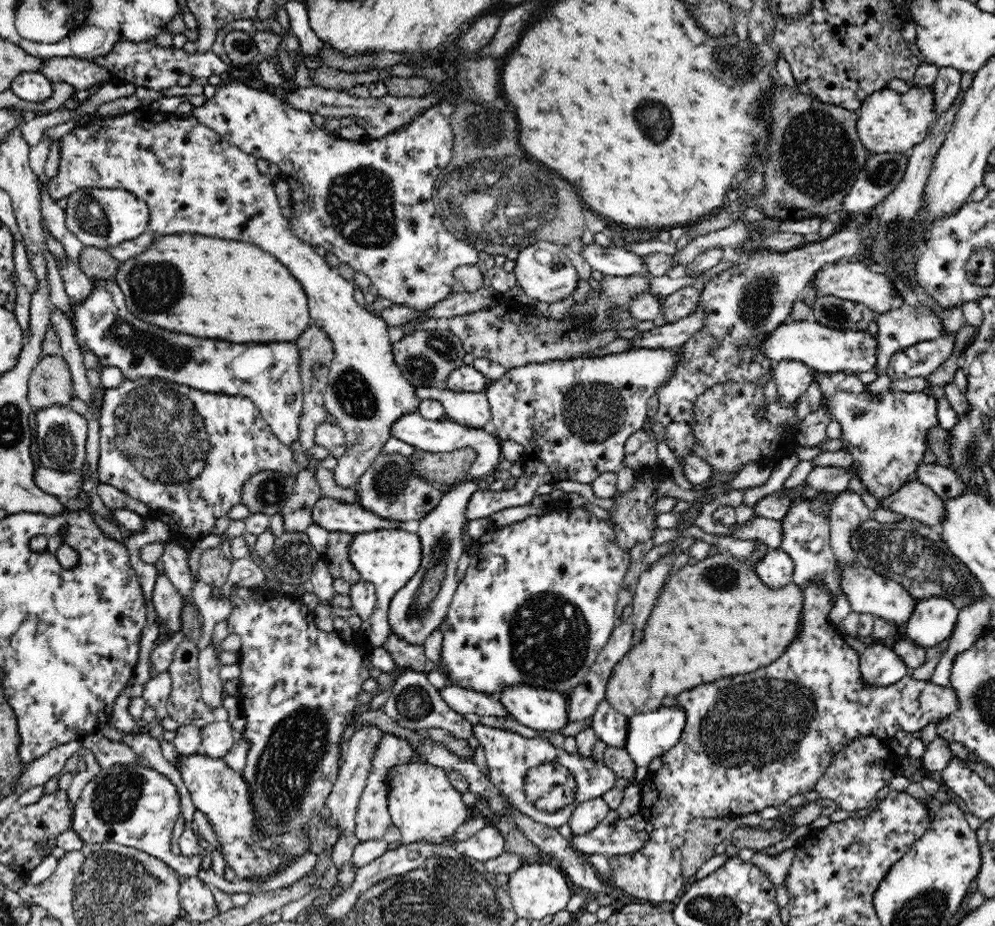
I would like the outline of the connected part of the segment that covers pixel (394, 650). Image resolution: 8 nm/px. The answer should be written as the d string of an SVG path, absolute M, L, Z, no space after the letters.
M391 632L384 641L383 650L386 650L386 653L394 659L398 667L411 668L411 671L424 673L427 657L423 646L407 644L406 641L394 635L394 632Z

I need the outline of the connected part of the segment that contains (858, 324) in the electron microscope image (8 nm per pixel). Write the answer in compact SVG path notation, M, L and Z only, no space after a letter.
M819 295L811 308L817 323L836 330L866 331L870 321L877 318L866 305L832 295Z

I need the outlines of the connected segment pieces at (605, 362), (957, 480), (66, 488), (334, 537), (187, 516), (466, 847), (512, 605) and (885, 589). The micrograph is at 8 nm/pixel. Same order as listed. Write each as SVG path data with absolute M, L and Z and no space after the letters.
M628 348L626 351L620 353L613 353L604 355L602 357L586 356L576 357L568 360L555 360L540 363L530 363L526 366L519 366L518 368L507 369L502 378L499 380L490 380L486 386L486 397L488 397L488 404L491 410L491 421L489 427L502 441L515 440L519 442L524 450L521 454L521 463L523 466L523 473L517 480L513 489L503 489L502 491L491 491L480 488L472 494L470 502L468 502L466 510L466 518L468 521L476 520L476 518L488 518L500 510L512 508L512 506L526 506L526 504L535 503L538 499L536 488L540 484L556 483L560 480L574 480L574 482L582 482L582 484L592 484L600 474L605 472L617 472L624 460L624 444L630 438L630 434L634 434L637 430L643 428L648 417L648 408L645 406L646 402L657 393L657 390L671 377L671 372L679 363L679 349L664 350L663 348Z
M924 463L918 466L918 481L929 486L941 499L958 498L960 494L974 491L973 483L966 483L956 471L935 463Z
M40 467L34 472L34 480L38 488L62 500L77 498L82 491L82 475L78 472L62 473L50 468Z
M329 531L327 548L321 557L334 578L342 578L351 585L361 581L360 573L348 559L348 548L354 542L354 534Z
M148 377L138 380L122 378L118 387L107 388L105 390L103 404L100 408L99 423L100 455L97 467L99 482L110 484L118 488L118 490L126 492L128 496L142 502L149 517L162 520L162 522L170 526L172 534L186 538L193 545L198 540L202 540L207 534L210 534L216 521L219 518L226 517L228 511L241 502L241 490L244 483L251 476L262 472L262 470L274 470L296 477L299 470L299 465L293 457L294 452L290 449L289 445L285 445L282 441L278 440L278 437L276 437L269 428L269 425L263 420L260 409L249 398L242 395L209 393L172 381L149 379Z
M491 822L466 841L455 843L455 849L471 860L486 862L505 852L505 840Z
M583 506L571 507L566 510L558 508L557 511L537 516L531 515L525 520L511 525L487 531L476 541L472 548L478 552L476 568L467 568L462 581L458 582L453 594L449 609L447 610L447 623L450 628L443 634L443 644L440 654L440 671L448 678L448 684L467 690L474 690L485 695L502 693L506 688L515 685L528 685L536 689L550 690L567 695L574 687L581 685L584 676L596 662L598 654L611 638L616 626L616 601L618 592L623 588L623 580L631 564L631 554L622 550L617 543L615 530L609 521L601 520Z
M858 562L852 566L843 566L842 564L840 567L842 570L840 586L849 600L852 610L858 613L876 615L876 617L892 622L902 630L912 617L916 599L901 584L894 582L892 578L882 576Z

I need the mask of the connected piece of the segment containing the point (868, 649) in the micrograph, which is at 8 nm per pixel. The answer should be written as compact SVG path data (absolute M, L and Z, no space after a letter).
M867 644L859 653L860 674L868 687L886 687L899 682L910 670L884 645Z

